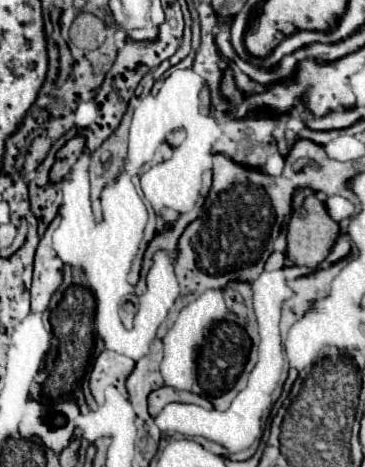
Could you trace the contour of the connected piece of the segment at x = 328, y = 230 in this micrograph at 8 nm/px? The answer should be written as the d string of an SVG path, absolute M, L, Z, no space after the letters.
M311 195L305 199L303 209L291 215L289 233L287 233L287 257L297 267L317 269L319 263L329 255L337 237L339 237L339 225L329 217L325 205L315 195Z

